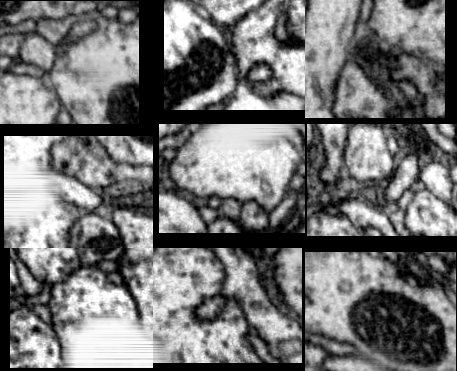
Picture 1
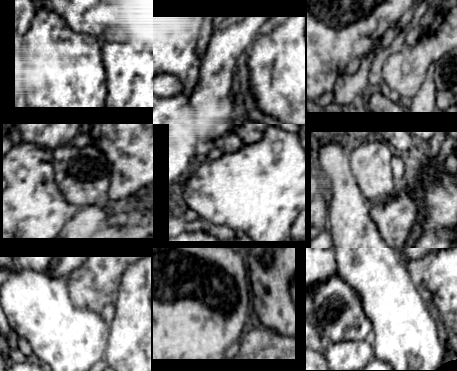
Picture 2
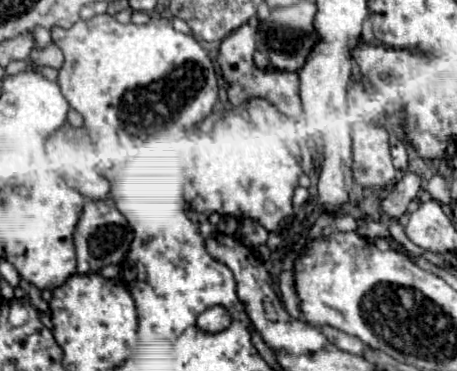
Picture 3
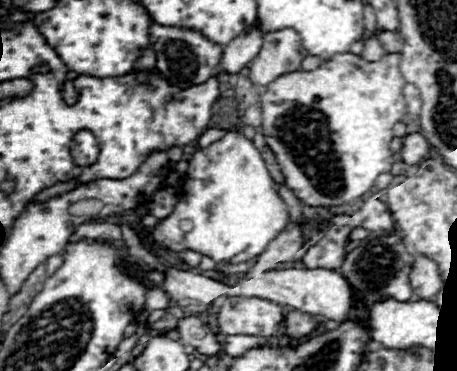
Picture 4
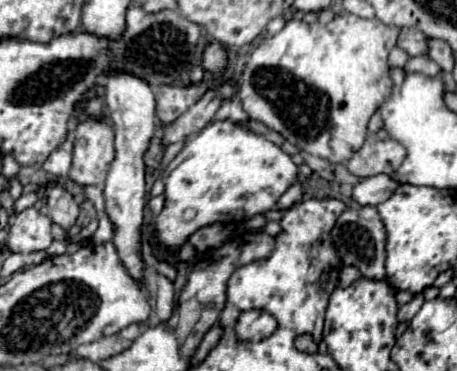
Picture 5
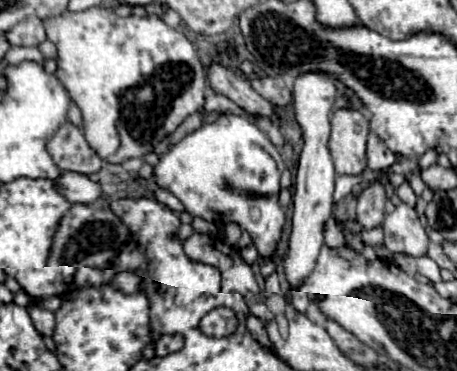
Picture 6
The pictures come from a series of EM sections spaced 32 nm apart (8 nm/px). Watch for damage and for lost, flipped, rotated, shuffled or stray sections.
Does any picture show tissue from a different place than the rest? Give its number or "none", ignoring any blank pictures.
none

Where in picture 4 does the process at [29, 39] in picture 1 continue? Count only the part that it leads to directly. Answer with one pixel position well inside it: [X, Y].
[372, 49]

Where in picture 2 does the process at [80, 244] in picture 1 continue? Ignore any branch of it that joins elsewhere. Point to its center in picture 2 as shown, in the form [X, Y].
[83, 173]

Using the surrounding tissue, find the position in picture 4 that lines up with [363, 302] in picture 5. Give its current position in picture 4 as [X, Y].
[122, 40]

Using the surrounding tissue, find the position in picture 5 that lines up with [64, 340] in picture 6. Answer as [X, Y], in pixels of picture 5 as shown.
[385, 332]

